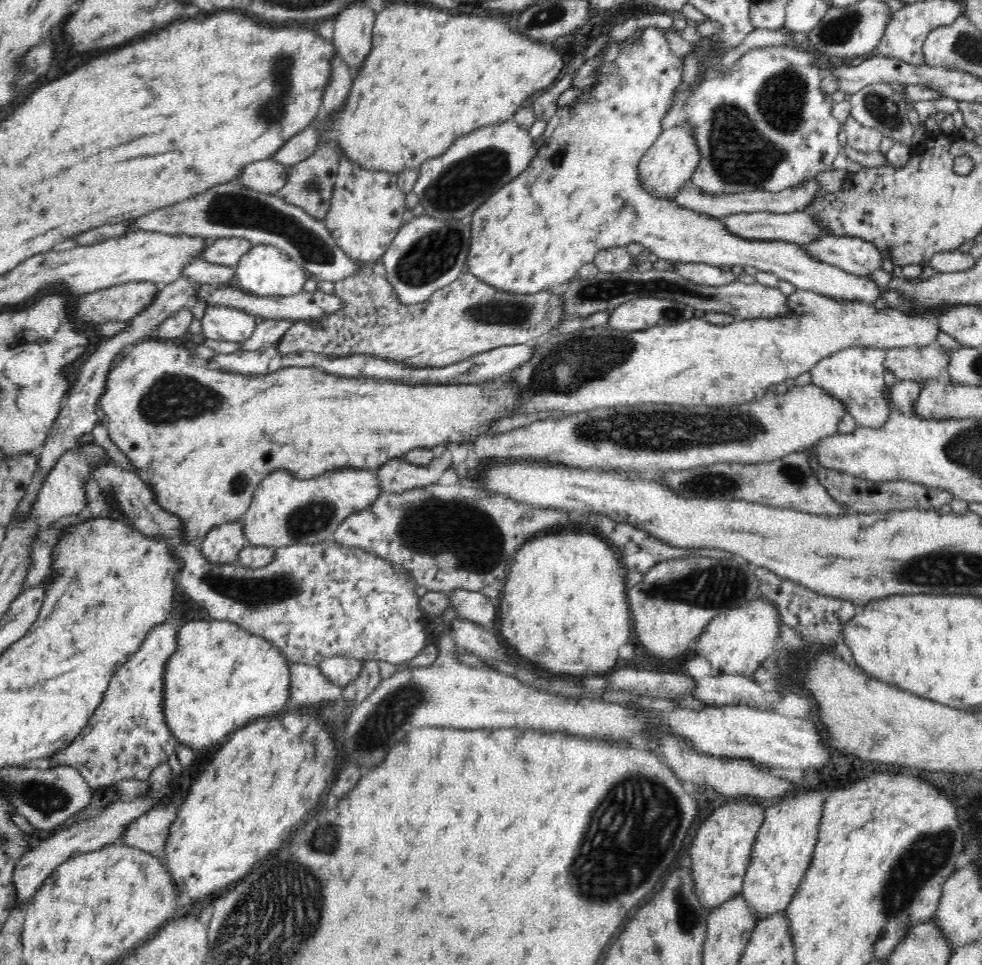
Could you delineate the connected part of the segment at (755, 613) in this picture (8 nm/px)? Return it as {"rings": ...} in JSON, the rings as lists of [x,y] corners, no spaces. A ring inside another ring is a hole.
{"rings":[[[756,598],[744,606],[728,609],[716,615],[707,624],[704,632],[694,642],[690,653],[703,656],[711,666],[711,674],[746,675],[753,673],[761,662],[776,649],[779,636],[779,612],[766,598]]]}

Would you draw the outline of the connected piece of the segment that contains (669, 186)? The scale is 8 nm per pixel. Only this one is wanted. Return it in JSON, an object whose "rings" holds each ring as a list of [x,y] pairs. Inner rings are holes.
{"rings":[[[684,118],[671,128],[663,130],[655,143],[644,153],[639,162],[639,180],[654,197],[672,197],[680,189],[689,185],[690,178],[700,164],[700,151],[692,125]]]}

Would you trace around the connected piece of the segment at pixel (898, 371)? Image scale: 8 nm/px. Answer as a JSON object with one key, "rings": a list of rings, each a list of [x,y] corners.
{"rings":[[[932,343],[928,346],[911,346],[885,349],[884,369],[889,370],[896,380],[927,381],[938,379],[949,382],[946,374],[949,358],[945,349]]]}

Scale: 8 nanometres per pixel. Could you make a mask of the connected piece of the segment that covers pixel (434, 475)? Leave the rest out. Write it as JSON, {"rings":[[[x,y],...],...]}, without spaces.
{"rings":[[[446,450],[426,466],[416,466],[406,462],[403,457],[398,457],[388,460],[376,471],[382,492],[399,493],[440,482],[442,474],[451,466],[452,455]]]}

